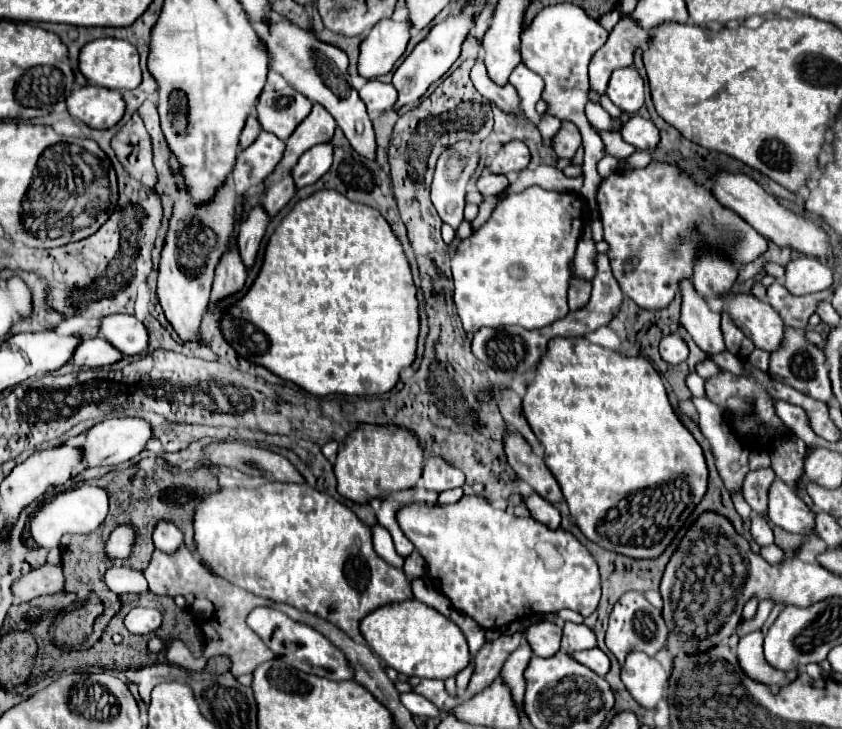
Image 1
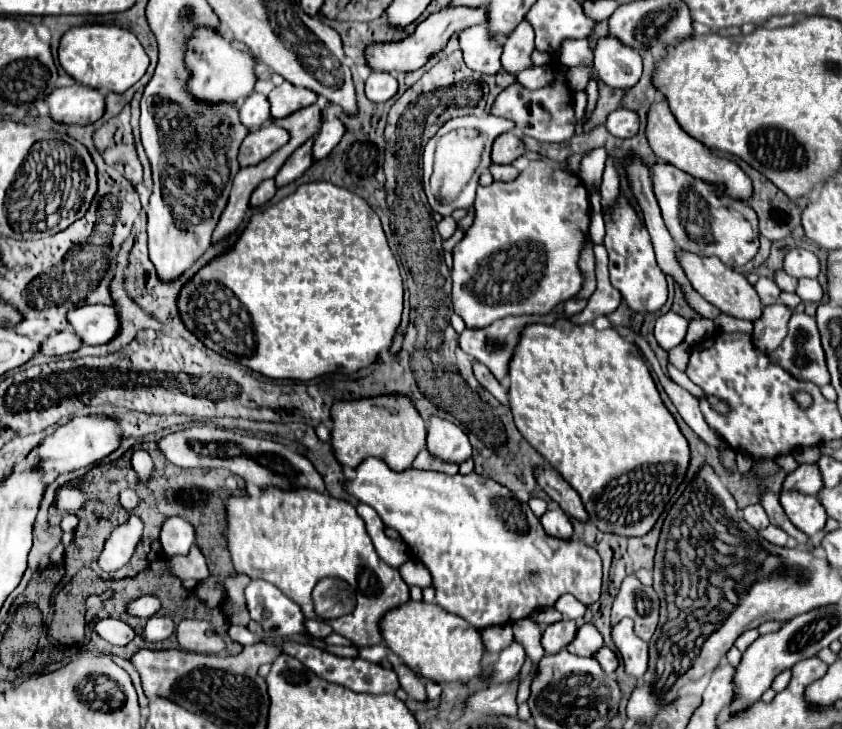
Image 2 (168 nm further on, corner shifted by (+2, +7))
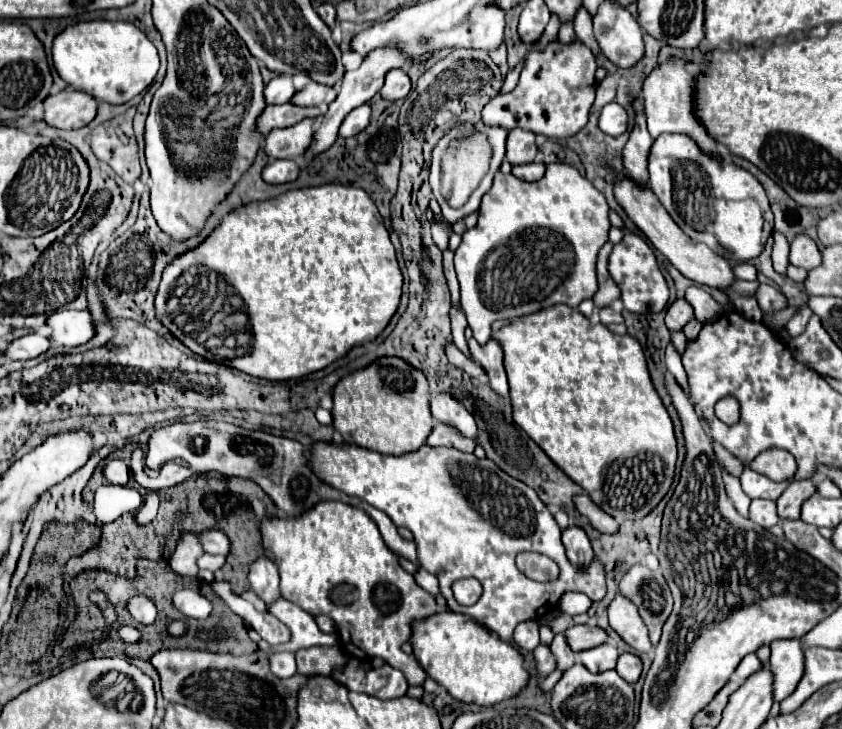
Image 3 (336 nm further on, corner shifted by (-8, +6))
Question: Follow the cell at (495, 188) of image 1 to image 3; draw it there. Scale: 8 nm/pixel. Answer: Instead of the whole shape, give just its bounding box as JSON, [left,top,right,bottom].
[512,163,546,181]

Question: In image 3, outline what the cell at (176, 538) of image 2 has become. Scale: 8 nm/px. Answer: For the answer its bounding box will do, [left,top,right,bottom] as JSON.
[200,531,230,555]

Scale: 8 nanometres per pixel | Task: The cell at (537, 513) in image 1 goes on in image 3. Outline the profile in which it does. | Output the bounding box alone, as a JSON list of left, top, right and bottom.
[562,527,594,567]

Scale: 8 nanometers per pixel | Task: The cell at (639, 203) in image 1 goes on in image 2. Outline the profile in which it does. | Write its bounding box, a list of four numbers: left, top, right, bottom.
[604,198,668,312]

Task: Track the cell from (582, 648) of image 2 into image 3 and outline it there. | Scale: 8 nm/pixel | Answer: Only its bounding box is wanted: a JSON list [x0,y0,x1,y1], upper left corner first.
[580,643,618,671]

